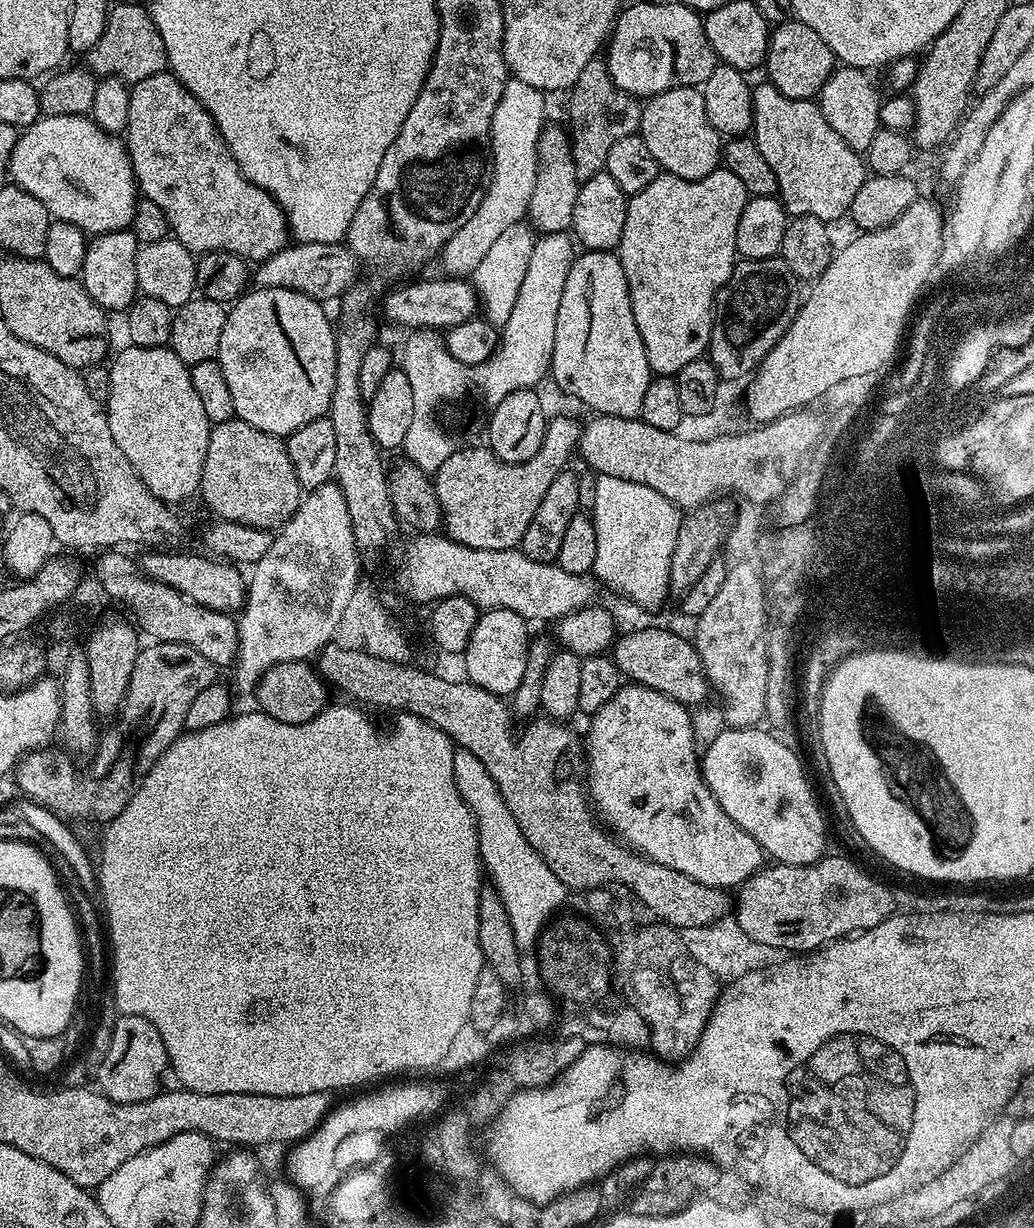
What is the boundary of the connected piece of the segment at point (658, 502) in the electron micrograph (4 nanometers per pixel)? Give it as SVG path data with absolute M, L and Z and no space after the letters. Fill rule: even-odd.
M599 475L595 484L595 504L590 510L597 535L593 577L603 587L605 585L609 593L614 594L618 588L622 588L622 578L660 578L669 574L670 557L674 552L674 543L677 542L682 515L674 514L676 510L676 505L648 486L611 478L609 475Z

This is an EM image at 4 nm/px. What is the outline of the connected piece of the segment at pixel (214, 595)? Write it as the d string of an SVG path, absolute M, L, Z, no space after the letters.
M148 550L144 557L139 557L141 572L152 580L162 582L186 599L193 600L198 606L215 612L236 614L243 609L246 595L246 576L239 567L207 554L195 556L192 552L168 552L172 550Z

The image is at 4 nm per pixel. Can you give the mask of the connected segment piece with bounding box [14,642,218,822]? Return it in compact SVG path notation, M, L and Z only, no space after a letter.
M149 643L141 647L138 658L134 662L134 674L130 674L130 686L124 695L118 715L115 717L112 729L108 732L108 740L101 739L94 755L91 757L92 765L88 768L88 780L80 777L78 769L72 765L73 757L67 751L56 749L56 746L41 748L39 752L30 752L21 758L14 769L14 777L19 791L27 799L33 800L43 808L48 808L54 815L65 821L72 820L101 820L107 822L118 818L122 810L126 810L126 802L134 798L138 786L142 786L142 778L158 762L158 758L179 738L185 731L186 714L190 710L194 698L206 686L217 683L218 669L210 663L198 650L185 644Z

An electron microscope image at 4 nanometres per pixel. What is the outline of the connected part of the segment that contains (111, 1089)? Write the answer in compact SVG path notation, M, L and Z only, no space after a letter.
M117 1015L110 1048L103 1055L98 1071L99 1091L119 1104L146 1102L161 1091L160 1079L169 1068L166 1046L162 1046L162 1038L152 1023L141 1016Z

